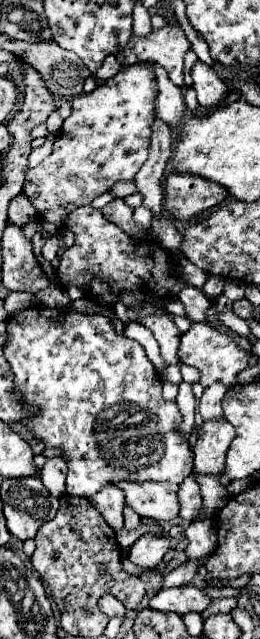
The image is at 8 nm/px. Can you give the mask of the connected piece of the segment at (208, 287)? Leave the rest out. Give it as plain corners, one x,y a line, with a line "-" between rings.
209,276
209,280
207,280
207,284
203,286
203,292
205,292
205,296
207,298
211,298
211,300
215,300
221,292
223,292
223,278
219,278
219,276

